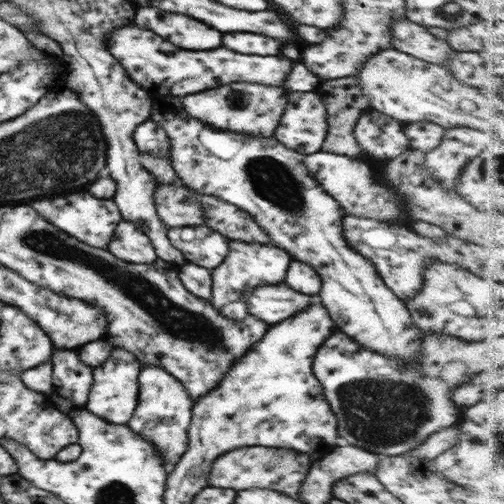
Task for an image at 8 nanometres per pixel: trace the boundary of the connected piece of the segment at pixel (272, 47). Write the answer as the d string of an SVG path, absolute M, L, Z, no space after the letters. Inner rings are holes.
M228 32L222 38L222 46L240 54L260 54L260 56L278 56L282 47L278 40L250 32Z

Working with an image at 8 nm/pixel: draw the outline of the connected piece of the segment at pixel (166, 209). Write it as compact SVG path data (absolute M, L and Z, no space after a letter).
M156 183L153 190L158 216L167 227L204 225L201 204L192 196L193 191L185 185Z

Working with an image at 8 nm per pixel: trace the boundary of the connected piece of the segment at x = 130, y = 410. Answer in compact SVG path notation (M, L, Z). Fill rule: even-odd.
M115 347L111 355L97 367L93 367L93 381L85 409L115 425L126 425L138 406L139 374L141 362L127 350Z

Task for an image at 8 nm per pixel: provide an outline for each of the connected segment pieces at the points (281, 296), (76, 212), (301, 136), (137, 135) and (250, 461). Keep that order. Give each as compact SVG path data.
M279 283L256 286L247 296L247 309L250 315L272 326L306 311L312 302L317 304L316 296L301 294Z
M87 188L80 194L70 194L70 196L52 198L52 200L38 200L32 204L32 208L38 210L56 228L72 235L76 240L85 242L88 246L100 249L108 248L116 227L123 219L112 199L94 198Z
M290 91L273 136L284 146L309 155L321 151L327 128L327 108L321 98L314 91Z
M151 119L142 122L133 132L134 142L143 157L160 155L171 162L170 141L166 131Z
M265 446L242 447L228 454L221 454L220 458L216 458L216 462L212 462L208 484L216 488L232 488L232 490L268 488L299 500L300 486L307 478L313 461L308 453L300 453L292 449Z

